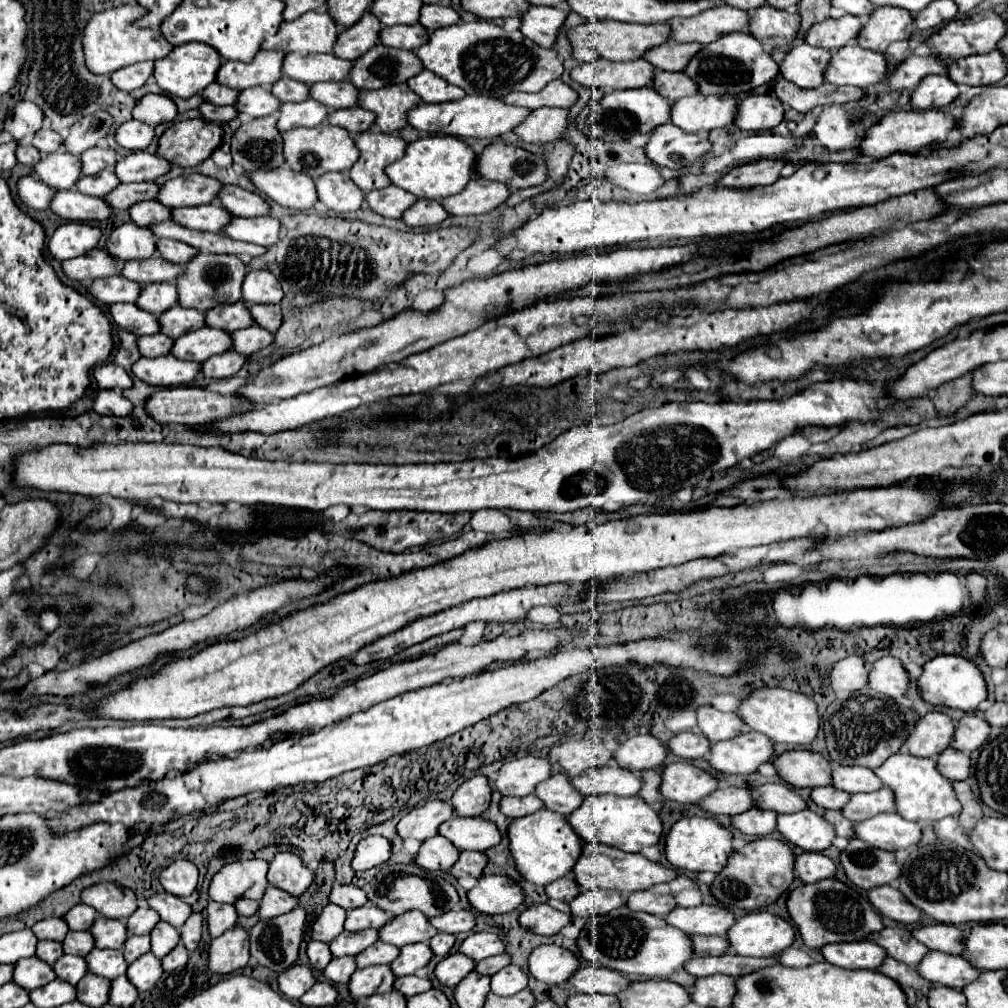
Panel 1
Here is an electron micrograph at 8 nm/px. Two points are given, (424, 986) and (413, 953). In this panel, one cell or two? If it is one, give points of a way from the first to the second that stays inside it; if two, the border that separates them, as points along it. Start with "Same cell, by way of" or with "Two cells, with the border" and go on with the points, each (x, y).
Two cells, with the border (395, 977), (409, 976), (412, 974), (417, 975), (420, 973)

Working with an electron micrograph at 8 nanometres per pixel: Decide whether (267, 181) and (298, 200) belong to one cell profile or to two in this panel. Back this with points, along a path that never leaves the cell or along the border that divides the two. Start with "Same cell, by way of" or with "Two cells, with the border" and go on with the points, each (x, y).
Same cell, by way of (279, 191)

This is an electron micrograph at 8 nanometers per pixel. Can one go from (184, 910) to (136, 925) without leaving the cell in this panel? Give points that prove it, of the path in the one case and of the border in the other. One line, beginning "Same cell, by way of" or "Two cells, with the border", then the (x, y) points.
Two cells, with the border (143, 903), (145, 905), (148, 905), (150, 908), (152, 908), (152, 910), (155, 910), (158, 913), (160, 921)

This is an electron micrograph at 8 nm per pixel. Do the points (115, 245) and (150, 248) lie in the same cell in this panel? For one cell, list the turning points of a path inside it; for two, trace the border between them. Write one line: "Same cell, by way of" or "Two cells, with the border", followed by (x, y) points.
Same cell, by way of (117, 247), (134, 235)

